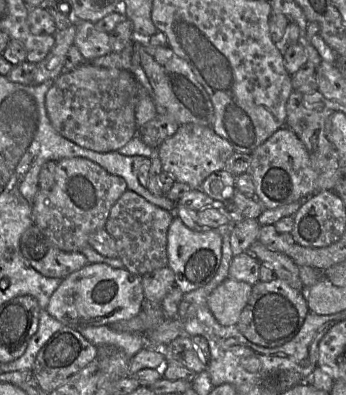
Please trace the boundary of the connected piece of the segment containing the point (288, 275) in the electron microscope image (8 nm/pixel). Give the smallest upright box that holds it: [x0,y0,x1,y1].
[248,241,306,292]

